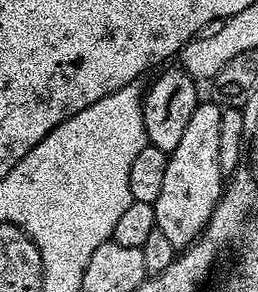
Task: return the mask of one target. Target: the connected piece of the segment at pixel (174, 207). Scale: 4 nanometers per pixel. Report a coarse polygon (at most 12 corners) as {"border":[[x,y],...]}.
{"border":[[201,101],[168,155],[156,228],[177,252],[224,193],[222,109]]}

